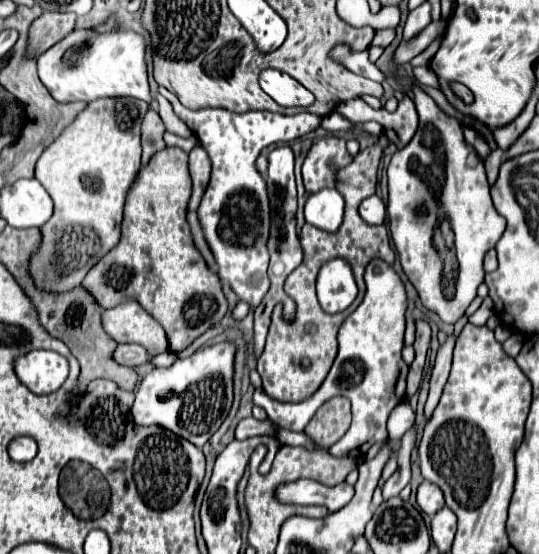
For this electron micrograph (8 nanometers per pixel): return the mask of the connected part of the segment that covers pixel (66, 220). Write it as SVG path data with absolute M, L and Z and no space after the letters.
M106 97L92 101L66 131L42 153L36 163L36 179L54 201L54 215L42 225L42 247L32 259L32 275L38 287L46 291L70 291L82 283L86 273L120 241L122 215L132 177L140 171L140 121L148 105L130 97Z

